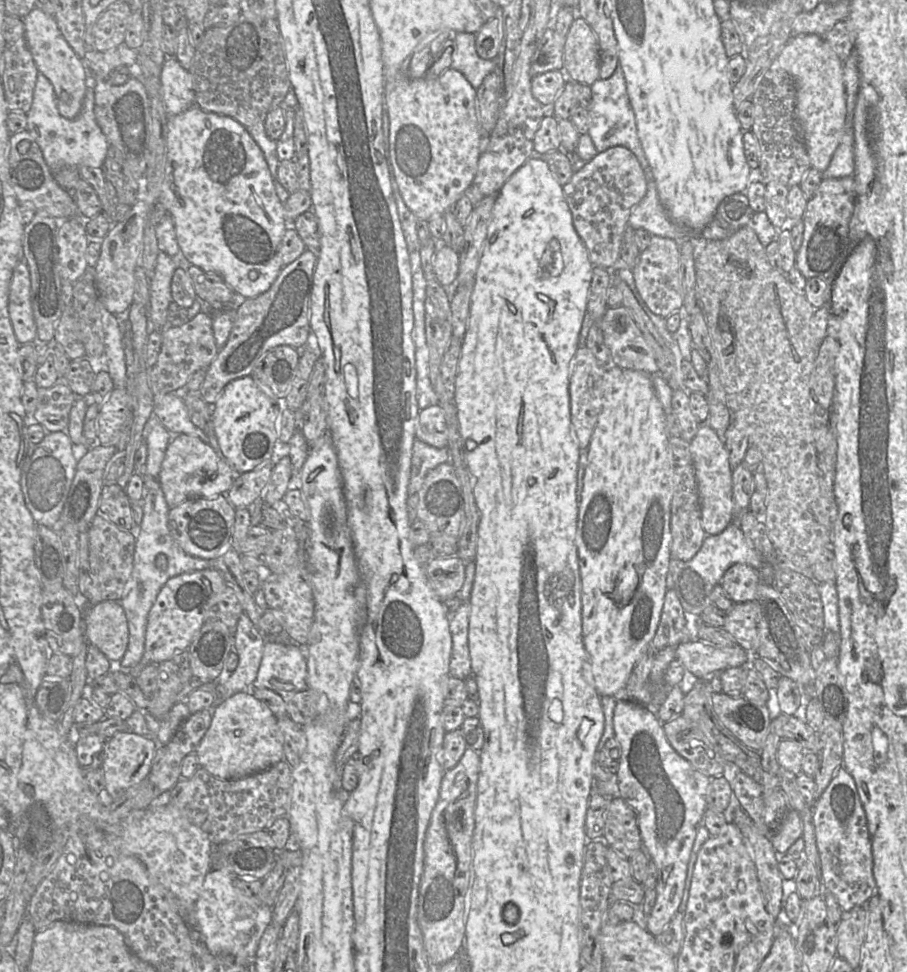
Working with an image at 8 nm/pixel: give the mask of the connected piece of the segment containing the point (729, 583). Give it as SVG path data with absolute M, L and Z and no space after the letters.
M741 563L728 568L721 580L723 589L734 604L754 601L761 582L758 570Z

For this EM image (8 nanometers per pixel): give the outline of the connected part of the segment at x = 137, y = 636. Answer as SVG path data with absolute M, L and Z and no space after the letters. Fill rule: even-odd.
M151 415L143 428L142 437L147 444L147 460L145 473L142 475L142 498L138 501L143 510L143 517L141 524L135 529L133 570L125 585L122 597L118 601L125 612L129 630L127 650L119 662L121 668L133 667L141 660L144 652L148 614L164 584L170 578L183 573L213 568L213 560L197 558L185 553L169 532L168 512L170 508L160 486L159 473L167 446L178 435L180 433L168 431L154 415ZM158 554L166 556L167 566L164 570L155 566Z

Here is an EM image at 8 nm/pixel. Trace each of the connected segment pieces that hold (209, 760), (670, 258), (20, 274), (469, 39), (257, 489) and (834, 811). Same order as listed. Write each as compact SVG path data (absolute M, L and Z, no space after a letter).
M238 692L213 711L211 724L195 750L199 767L222 780L264 771L284 759L283 735L269 708L248 692Z
M651 236L648 247L640 252L638 262L632 268L632 273L639 294L654 314L667 318L674 312L682 311L683 288L677 241L668 237Z
M24 260L15 267L9 291L8 312L16 340L20 345L37 342L37 326L31 303L31 279Z
M466 32L453 33L451 68L460 71L474 89L478 89L485 77L496 69L496 60L482 59L475 49L476 35Z
M271 458L249 472L236 474L226 493L228 501L237 508L247 508L256 499L263 499L263 491L270 481L276 458Z
M841 766L835 772L827 788L814 802L813 823L823 890L834 895L844 913L865 906L877 893L872 843L856 782L845 767Z

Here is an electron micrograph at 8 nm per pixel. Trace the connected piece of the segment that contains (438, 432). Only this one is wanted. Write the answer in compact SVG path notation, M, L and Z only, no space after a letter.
M431 405L420 410L415 435L420 441L435 448L448 448L449 429L441 405Z

